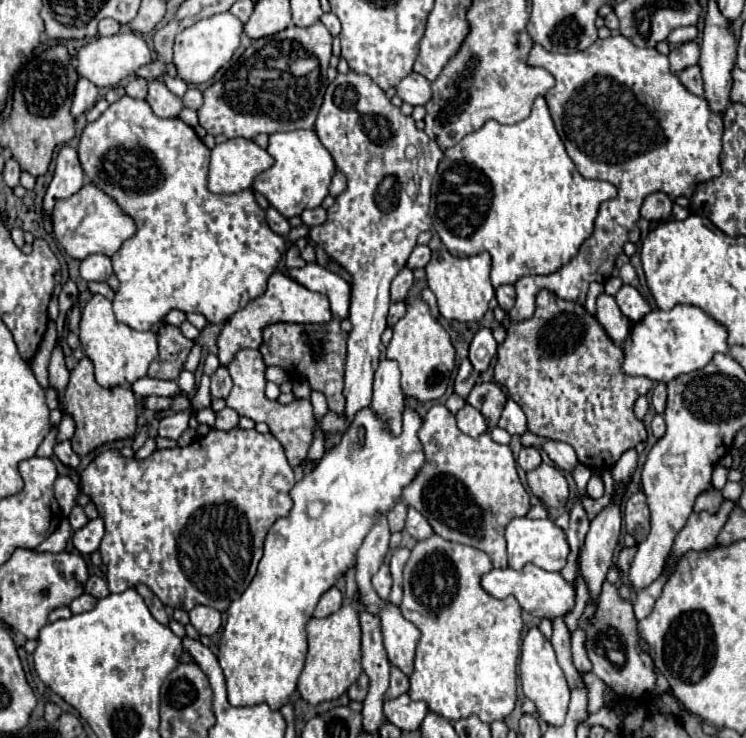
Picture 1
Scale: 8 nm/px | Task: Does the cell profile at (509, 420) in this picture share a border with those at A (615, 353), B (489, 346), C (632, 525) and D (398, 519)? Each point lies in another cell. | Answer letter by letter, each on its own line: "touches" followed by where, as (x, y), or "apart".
A: touches (522, 410)
B: apart
C: apart
D: apart

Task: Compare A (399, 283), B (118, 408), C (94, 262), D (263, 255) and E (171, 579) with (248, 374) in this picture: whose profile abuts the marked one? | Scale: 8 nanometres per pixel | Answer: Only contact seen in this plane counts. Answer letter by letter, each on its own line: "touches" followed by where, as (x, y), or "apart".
A: apart
B: apart
C: apart
D: apart
E: touches (283, 449)

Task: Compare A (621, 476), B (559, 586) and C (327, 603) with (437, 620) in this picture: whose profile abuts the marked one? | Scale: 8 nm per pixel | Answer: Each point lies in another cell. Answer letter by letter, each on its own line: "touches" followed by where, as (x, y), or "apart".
A: apart
B: touches (495, 596)
C: apart

